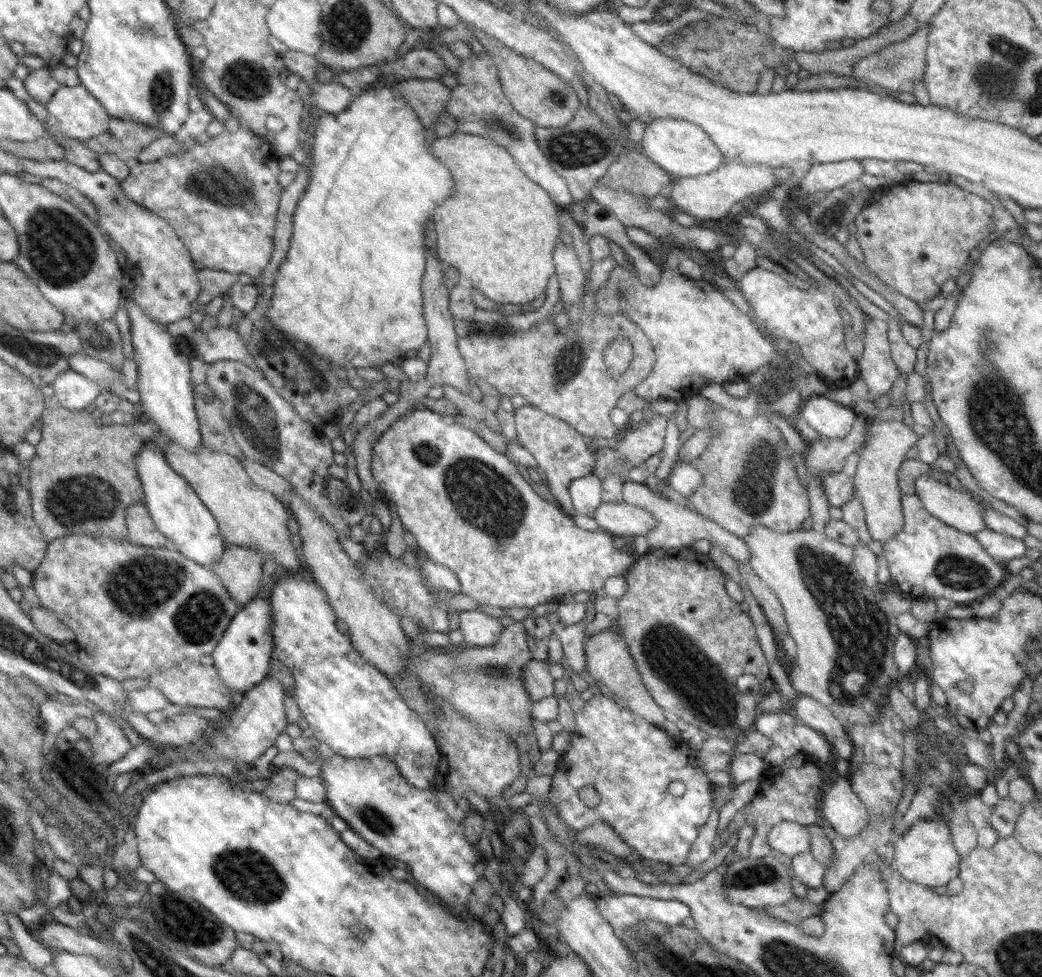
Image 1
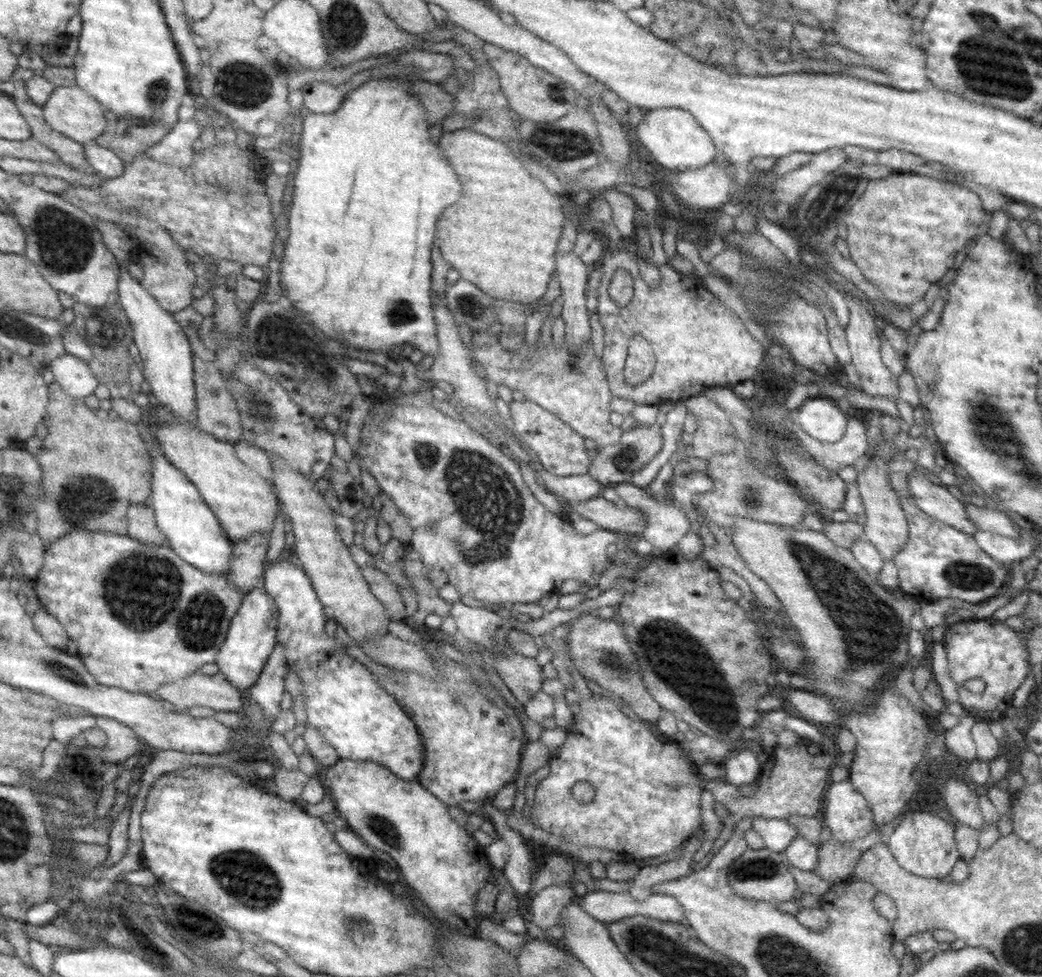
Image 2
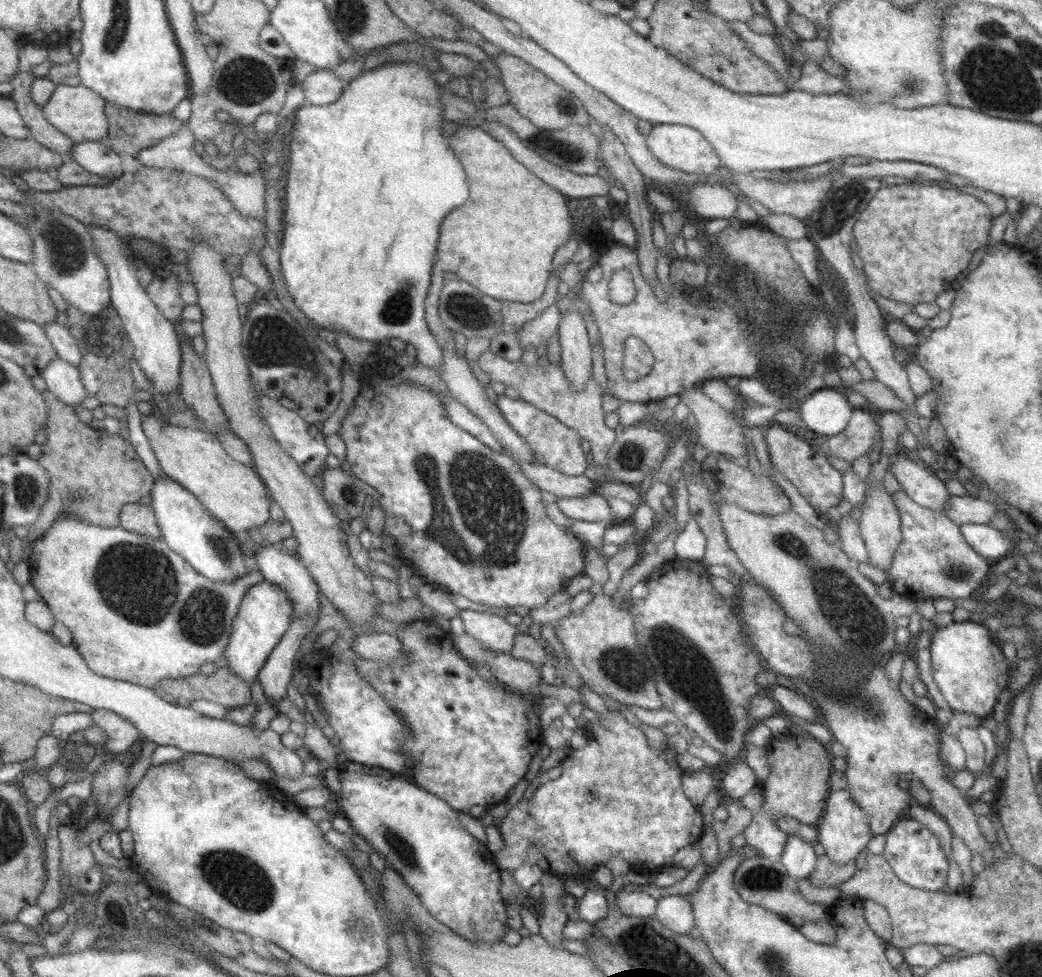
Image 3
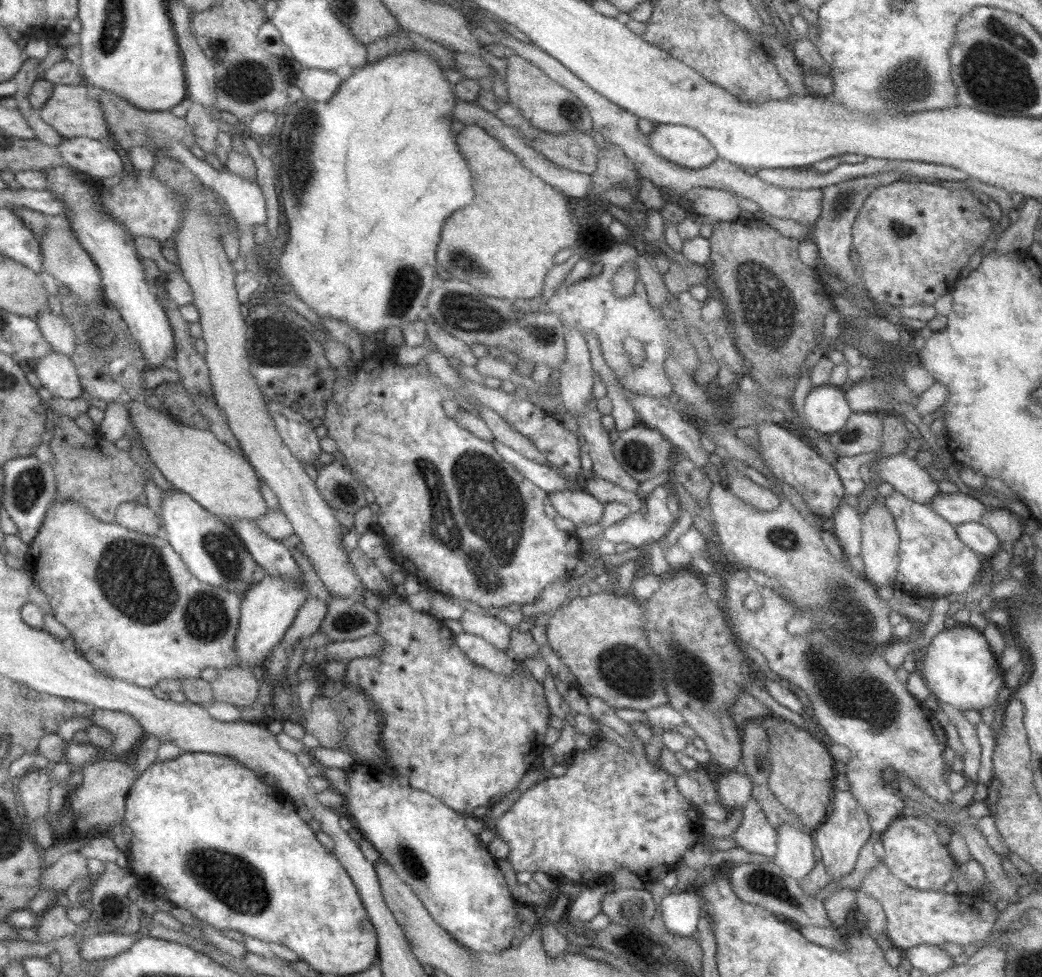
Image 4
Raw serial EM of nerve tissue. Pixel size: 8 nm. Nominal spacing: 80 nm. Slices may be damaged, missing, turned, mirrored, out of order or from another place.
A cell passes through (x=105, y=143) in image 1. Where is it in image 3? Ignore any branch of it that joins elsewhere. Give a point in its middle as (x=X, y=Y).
(x=129, y=131)

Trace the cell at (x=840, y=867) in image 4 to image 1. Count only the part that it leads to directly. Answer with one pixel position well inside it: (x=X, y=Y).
(x=848, y=818)

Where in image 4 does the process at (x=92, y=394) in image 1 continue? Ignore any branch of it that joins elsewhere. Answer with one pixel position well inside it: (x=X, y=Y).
(x=54, y=371)

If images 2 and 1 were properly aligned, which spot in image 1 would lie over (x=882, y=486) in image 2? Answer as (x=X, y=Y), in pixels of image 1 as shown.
(x=882, y=481)

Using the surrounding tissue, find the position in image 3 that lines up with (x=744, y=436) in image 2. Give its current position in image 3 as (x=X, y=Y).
(x=746, y=432)

